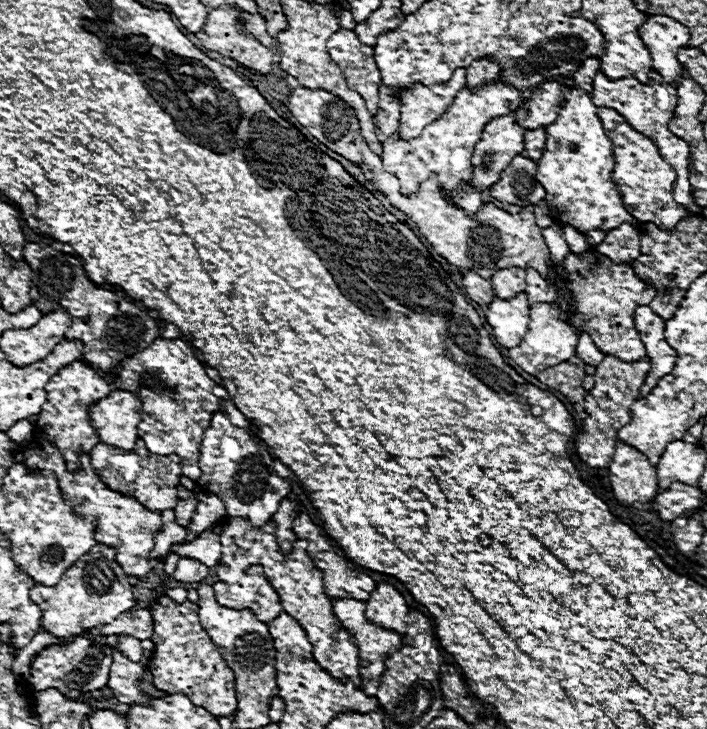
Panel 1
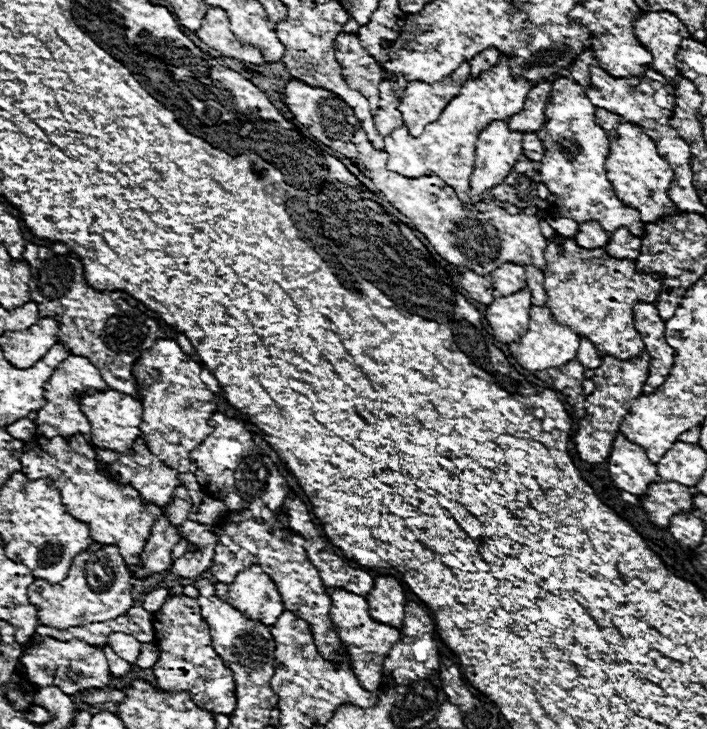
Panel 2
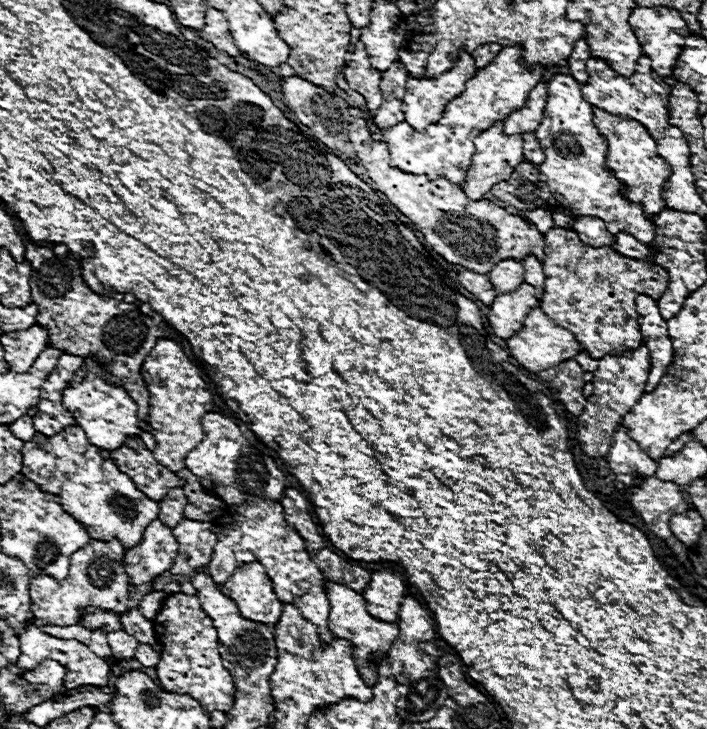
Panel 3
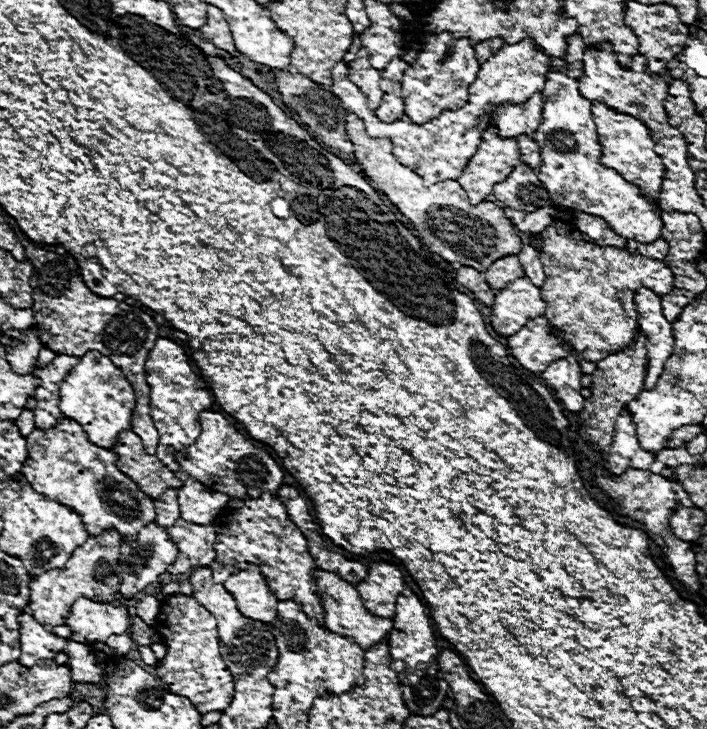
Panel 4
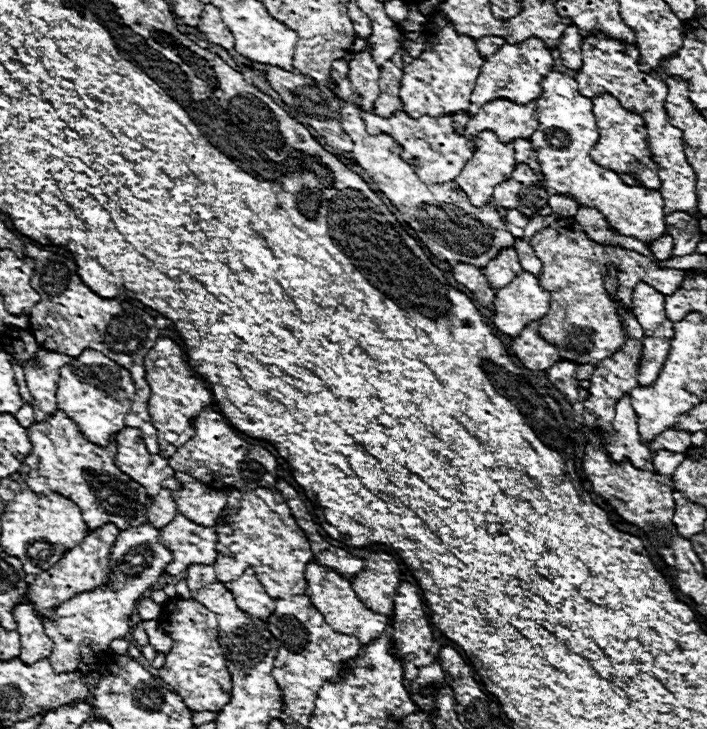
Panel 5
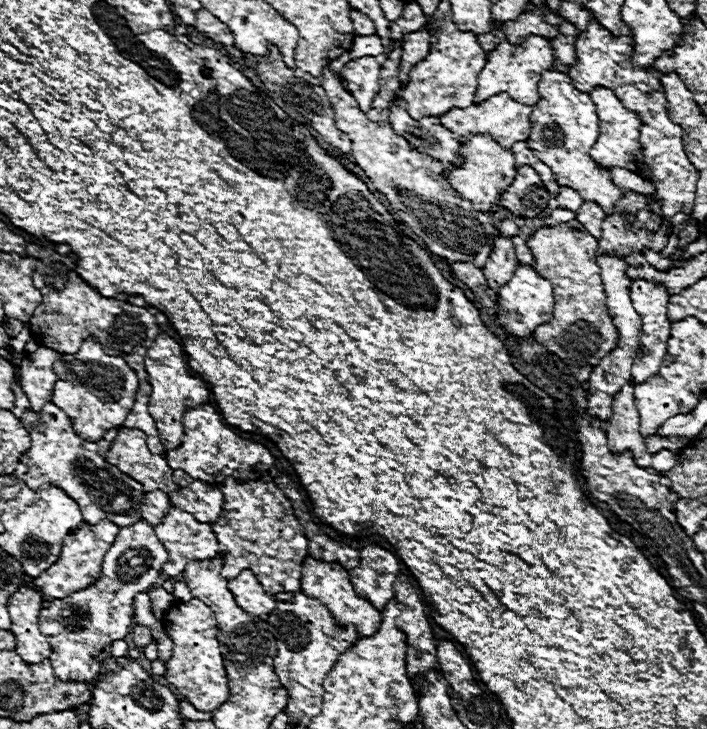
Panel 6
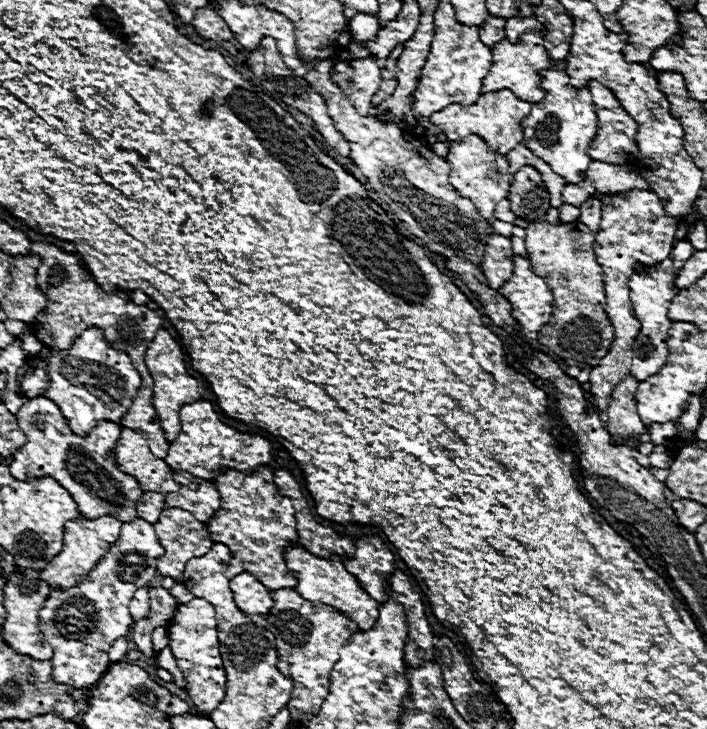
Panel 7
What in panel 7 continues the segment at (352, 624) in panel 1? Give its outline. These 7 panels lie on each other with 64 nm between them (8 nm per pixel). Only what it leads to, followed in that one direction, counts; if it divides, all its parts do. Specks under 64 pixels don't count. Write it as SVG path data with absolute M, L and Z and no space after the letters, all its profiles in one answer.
M288 546L284 550L284 560L286 560L288 570L298 578L298 584L296 584L294 590L302 598L306 598L306 600L318 600L318 602L324 602L324 604L328 604L332 608L338 608L340 612L346 612L350 618L356 618L356 624L362 630L370 630L376 624L378 602L372 600L362 590L362 586L358 584L356 576L352 576L344 568L344 562L342 562L340 556L332 554L330 558L320 558L320 556L314 556L312 552L308 552L302 546Z

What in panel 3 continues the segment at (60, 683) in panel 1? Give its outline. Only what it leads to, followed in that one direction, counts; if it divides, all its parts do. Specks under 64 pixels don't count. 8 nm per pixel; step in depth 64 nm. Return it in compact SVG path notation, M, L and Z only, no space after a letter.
M28 622L24 626L24 630L20 632L20 658L16 662L16 666L24 668L24 670L32 670L36 668L38 662L50 658L50 660L58 660L66 670L66 678L64 678L64 686L66 690L72 690L76 686L108 686L110 682L110 666L104 658L96 656L86 644L78 642L78 640L58 640L46 632L42 632L42 628L38 628L36 624Z

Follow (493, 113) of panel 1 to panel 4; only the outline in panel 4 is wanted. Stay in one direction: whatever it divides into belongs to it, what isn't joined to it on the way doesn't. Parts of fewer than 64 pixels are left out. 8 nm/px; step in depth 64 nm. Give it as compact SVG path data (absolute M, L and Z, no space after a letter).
M524 40L518 44L504 44L492 58L488 58L488 62L480 66L480 74L476 76L476 82L472 82L470 86L467 104L458 110L446 110L438 118L432 118L424 124L410 122L406 114L390 124L378 120L376 114L368 108L364 94L356 86L344 86L344 82L348 80L346 62L338 62L334 66L332 92L340 98L346 110L356 110L356 116L360 116L360 120L364 122L368 136L392 138L392 144L396 146L394 150L396 160L408 166L410 170L414 170L416 174L420 174L426 184L434 184L442 180L456 180L462 174L472 154L476 154L480 134L482 130L486 130L484 122L488 122L488 114L494 104L498 102L524 104L534 92L542 92L548 72L550 72L550 58L532 40Z

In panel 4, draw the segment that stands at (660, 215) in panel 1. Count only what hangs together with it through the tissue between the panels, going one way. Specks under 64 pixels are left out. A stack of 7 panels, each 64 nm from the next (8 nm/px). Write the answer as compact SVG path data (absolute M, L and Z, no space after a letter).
M594 102L592 114L594 114L594 122L598 128L600 146L602 146L600 164L616 170L624 180L640 186L640 190L644 190L644 194L648 194L648 198L656 202L660 184L662 184L662 176L664 176L664 164L660 162L660 156L654 152L654 142L648 134L648 128L638 118L616 112L608 108L604 102Z

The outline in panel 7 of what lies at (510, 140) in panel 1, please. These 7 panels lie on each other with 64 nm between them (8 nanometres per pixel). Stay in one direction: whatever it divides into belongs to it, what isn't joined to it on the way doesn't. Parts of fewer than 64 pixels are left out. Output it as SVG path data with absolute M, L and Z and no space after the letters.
M474 134L472 138L462 138L460 142L452 142L446 160L452 168L450 182L456 188L456 192L462 198L468 198L476 206L482 218L490 220L496 204L508 196L508 186L512 182L512 174L508 174L508 160L500 154L492 154L484 146L484 140L476 138Z

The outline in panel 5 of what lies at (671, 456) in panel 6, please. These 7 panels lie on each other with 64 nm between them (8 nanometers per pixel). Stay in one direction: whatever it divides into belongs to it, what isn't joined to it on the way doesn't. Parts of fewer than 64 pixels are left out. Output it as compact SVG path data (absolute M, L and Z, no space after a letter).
M660 450L654 456L654 468L656 468L656 472L668 476L668 474L672 474L672 470L678 466L680 460L684 460L684 454L672 454L668 450Z

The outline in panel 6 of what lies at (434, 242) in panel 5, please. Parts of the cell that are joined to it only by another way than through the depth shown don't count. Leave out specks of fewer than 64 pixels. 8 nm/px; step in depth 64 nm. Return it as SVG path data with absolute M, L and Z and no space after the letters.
M324 72L320 80L324 80L322 86L328 100L332 102L336 126L352 140L350 156L374 182L374 188L386 196L386 200L398 212L400 220L426 242L426 248L432 254L442 256L448 262L456 262L456 258L460 258L462 262L476 262L476 266L482 268L488 260L494 238L500 236L496 224L492 222L492 216L474 210L472 202L462 198L446 182L446 178L442 178L444 164L440 160L412 148L402 136L392 130L392 124L388 120L368 120L366 114L358 110L356 100L340 86L334 76L328 76L328 72Z

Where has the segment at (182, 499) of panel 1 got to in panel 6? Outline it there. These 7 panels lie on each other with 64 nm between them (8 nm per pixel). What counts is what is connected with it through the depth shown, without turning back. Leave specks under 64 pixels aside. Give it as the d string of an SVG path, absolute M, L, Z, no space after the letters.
M156 490L156 492L144 494L144 500L140 504L140 512L142 512L143 519L151 526L157 526L164 518L164 514L168 514L168 510L170 510L170 502L168 502L166 492Z

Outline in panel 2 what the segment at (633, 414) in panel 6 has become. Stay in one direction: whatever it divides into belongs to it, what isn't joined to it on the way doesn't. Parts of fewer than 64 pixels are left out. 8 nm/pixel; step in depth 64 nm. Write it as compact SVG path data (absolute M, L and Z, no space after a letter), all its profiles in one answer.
M616 434L610 450L608 470L616 488L626 490L634 496L646 492L650 482L656 482L656 464L648 460L644 450L630 442L624 434Z

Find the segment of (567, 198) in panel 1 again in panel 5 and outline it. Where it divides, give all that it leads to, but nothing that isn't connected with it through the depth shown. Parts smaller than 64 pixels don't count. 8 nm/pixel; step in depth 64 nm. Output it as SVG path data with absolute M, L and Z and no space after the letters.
M552 70L544 76L540 86L542 94L536 100L538 128L528 140L536 152L542 152L538 154L538 160L546 176L544 184L556 194L570 194L578 200L578 204L600 210L610 226L616 226L622 236L632 236L642 242L652 242L664 236L666 222L660 192L626 186L614 170L602 168L590 158L590 150L598 142L598 124L592 112L594 104L590 98L578 92L576 80L568 74Z

